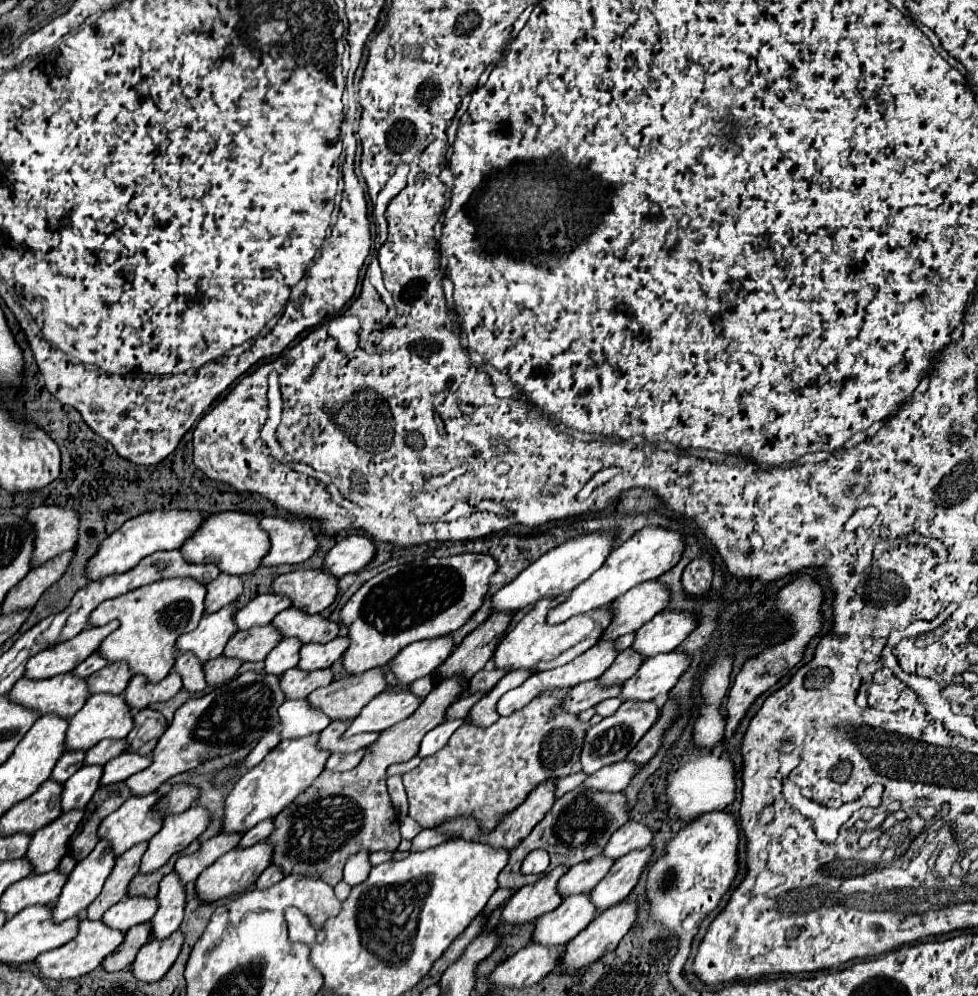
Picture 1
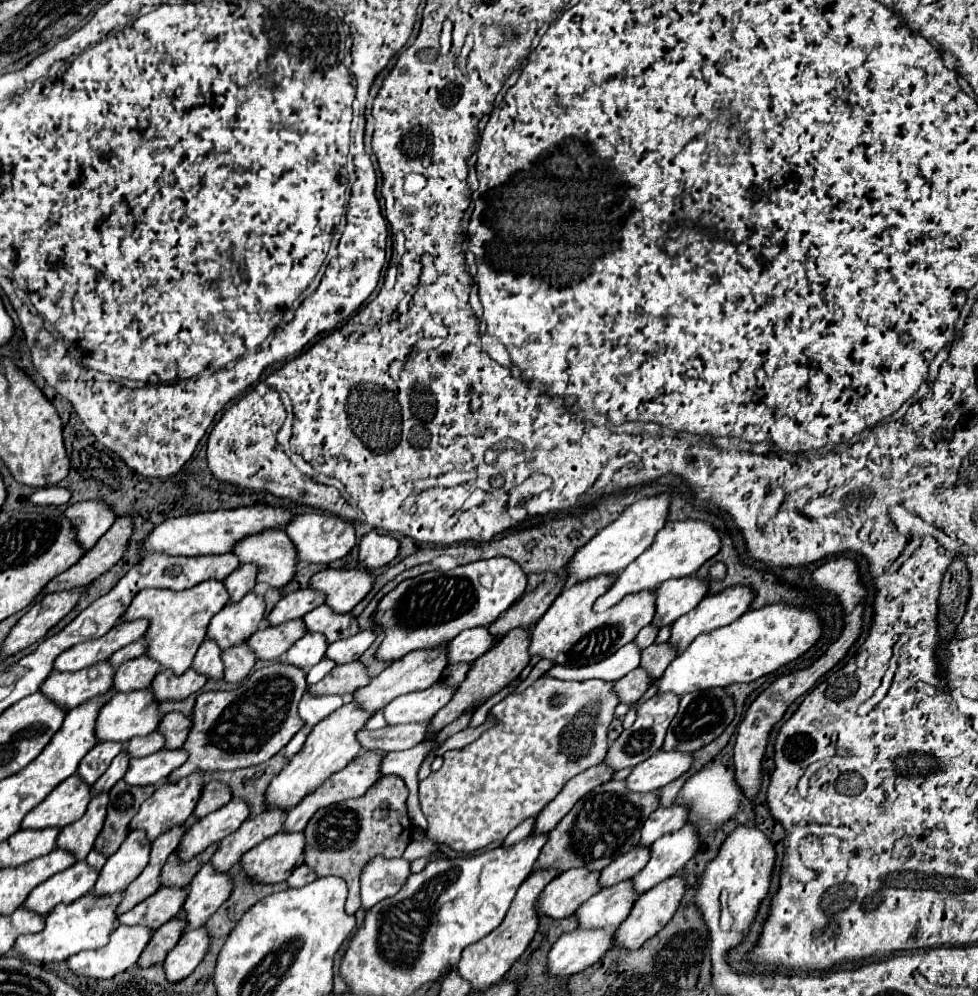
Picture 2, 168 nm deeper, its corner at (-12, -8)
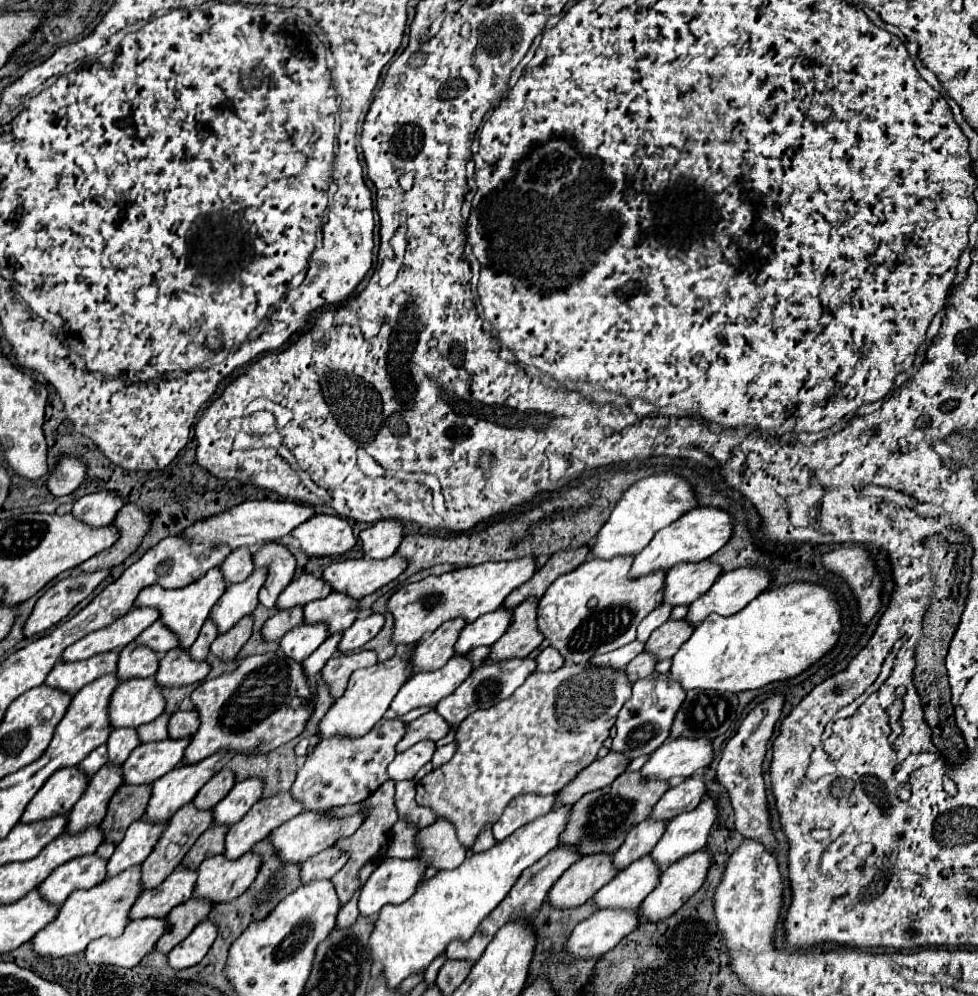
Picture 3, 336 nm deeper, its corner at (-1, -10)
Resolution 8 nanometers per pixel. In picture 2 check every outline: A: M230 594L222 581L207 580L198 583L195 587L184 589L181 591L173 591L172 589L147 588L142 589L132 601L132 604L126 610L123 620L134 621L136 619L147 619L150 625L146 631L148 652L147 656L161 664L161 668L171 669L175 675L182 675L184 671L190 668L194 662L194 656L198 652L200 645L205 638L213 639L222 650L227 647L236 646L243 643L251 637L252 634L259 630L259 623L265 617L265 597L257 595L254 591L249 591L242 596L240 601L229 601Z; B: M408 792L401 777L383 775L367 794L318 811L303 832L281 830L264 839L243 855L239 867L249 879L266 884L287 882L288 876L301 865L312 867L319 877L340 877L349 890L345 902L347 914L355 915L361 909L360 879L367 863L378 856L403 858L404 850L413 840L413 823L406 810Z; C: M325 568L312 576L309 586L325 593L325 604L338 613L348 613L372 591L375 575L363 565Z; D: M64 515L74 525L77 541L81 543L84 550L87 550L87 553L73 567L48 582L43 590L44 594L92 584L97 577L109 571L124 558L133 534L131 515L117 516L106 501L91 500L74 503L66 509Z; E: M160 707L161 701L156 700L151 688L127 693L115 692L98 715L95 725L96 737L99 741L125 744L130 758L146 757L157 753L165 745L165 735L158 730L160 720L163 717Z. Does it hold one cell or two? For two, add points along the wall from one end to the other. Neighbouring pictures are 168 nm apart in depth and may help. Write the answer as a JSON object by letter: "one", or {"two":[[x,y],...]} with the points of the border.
{"A":{"two":[[229,602],[207,624],[207,637]]},"B":{"two":[[303,831],[304,848],[305,864]]},"C":"one","D":{"two":[[117,516],[102,536],[87,550]]},"E":{"two":[[157,730],[153,730],[145,735],[136,735],[125,744]]}}

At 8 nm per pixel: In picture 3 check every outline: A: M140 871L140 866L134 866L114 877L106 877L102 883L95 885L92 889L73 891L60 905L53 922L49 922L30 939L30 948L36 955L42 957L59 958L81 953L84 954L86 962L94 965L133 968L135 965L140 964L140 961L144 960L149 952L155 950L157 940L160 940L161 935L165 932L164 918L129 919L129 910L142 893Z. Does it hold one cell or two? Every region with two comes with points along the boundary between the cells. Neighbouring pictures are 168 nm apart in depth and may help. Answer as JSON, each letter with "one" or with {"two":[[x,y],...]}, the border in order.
{"A":{"two":[[129,919],[118,936],[104,935],[96,938],[86,947],[83,951],[84,953]]}}

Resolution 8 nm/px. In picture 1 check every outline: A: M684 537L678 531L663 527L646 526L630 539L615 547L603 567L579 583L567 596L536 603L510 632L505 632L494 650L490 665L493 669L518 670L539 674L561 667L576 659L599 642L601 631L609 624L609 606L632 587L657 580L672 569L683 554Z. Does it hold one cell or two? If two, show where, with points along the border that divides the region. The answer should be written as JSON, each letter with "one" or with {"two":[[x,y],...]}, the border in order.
{"A":{"two":[[559,601],[544,616],[544,620],[549,624],[556,624],[576,614],[608,606]]}}

